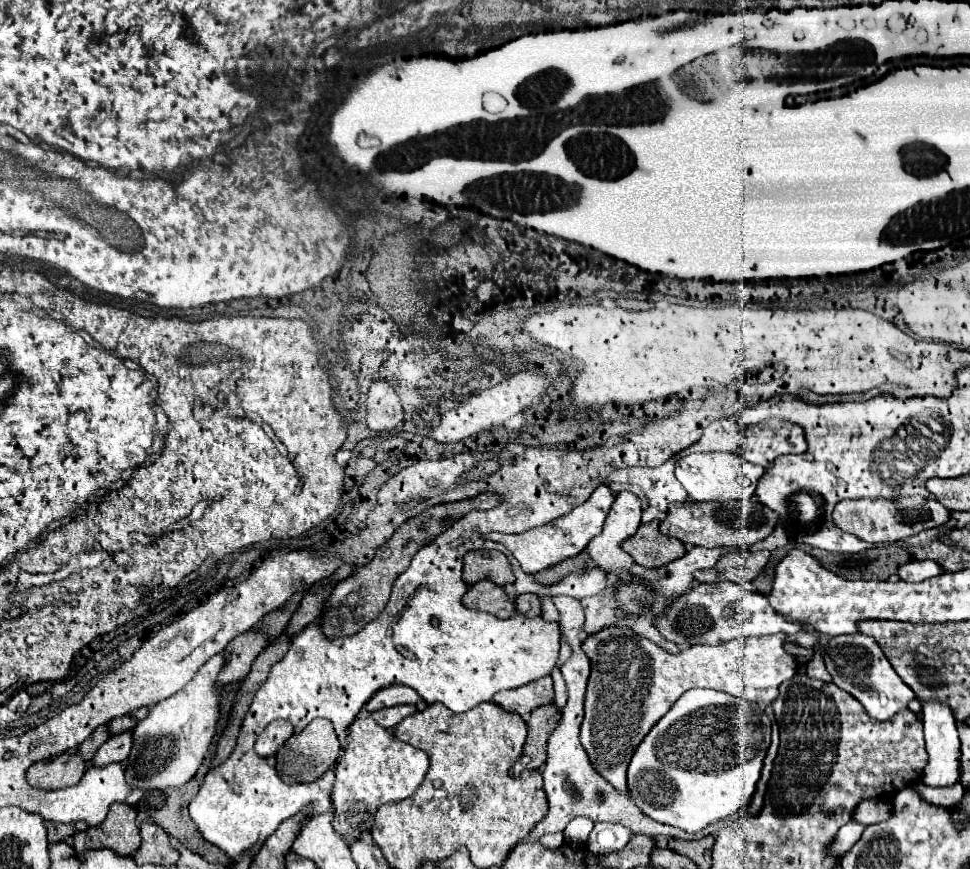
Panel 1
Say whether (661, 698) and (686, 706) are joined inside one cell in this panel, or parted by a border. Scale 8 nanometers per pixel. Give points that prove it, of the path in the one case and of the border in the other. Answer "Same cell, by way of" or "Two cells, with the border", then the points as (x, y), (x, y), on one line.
Two cells, with the border (655, 725), (667, 714), (667, 711), (671, 709), (675, 701), (681, 698), (683, 693), (696, 688), (708, 689)

